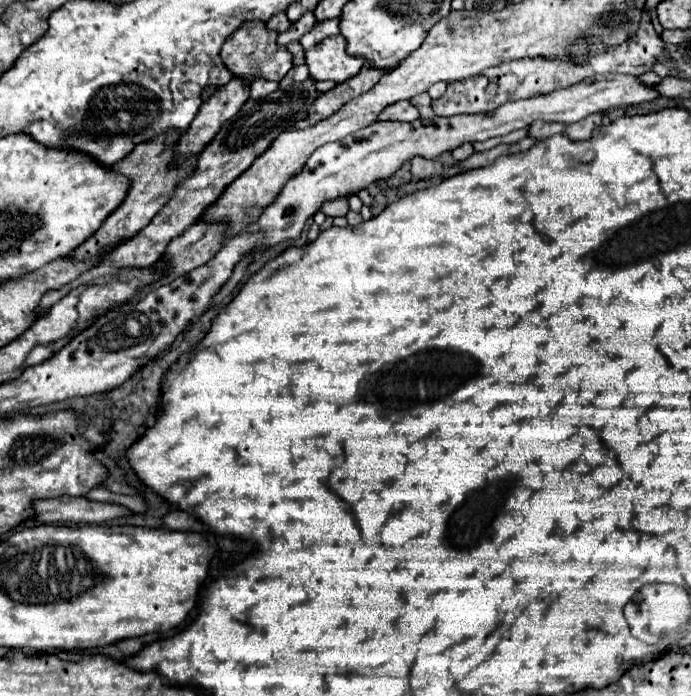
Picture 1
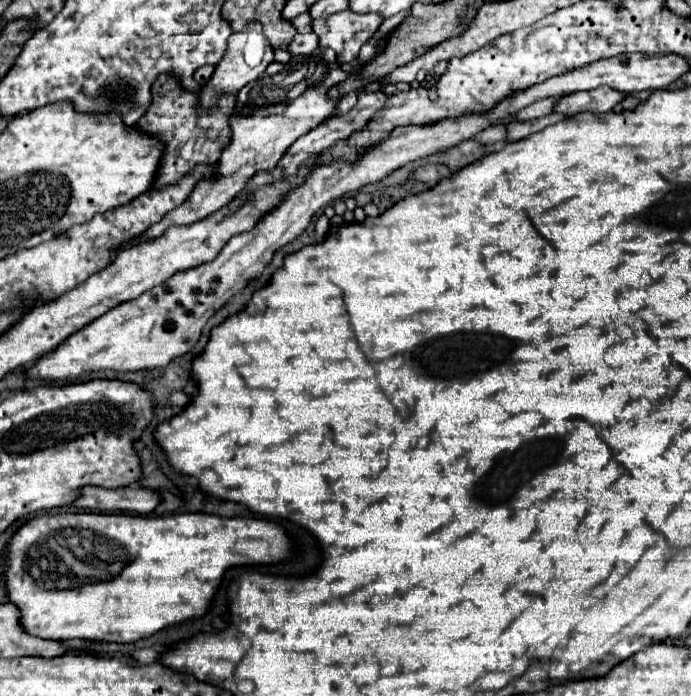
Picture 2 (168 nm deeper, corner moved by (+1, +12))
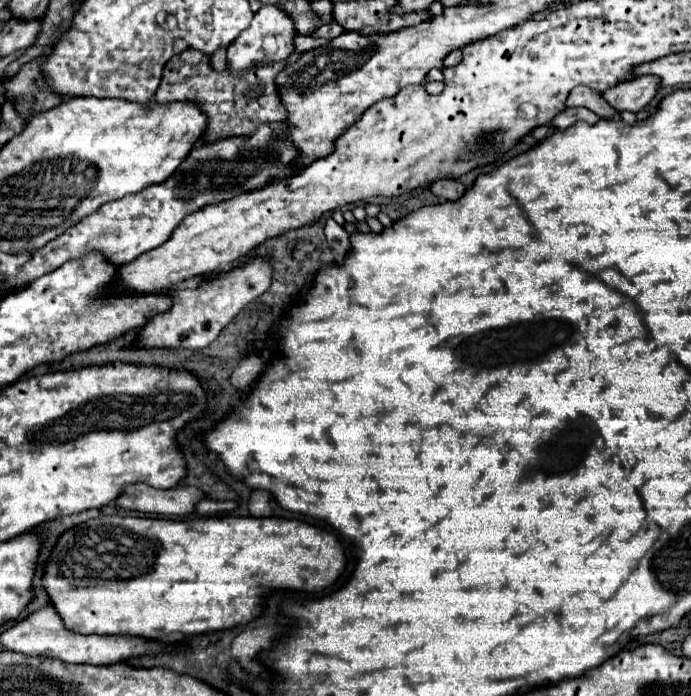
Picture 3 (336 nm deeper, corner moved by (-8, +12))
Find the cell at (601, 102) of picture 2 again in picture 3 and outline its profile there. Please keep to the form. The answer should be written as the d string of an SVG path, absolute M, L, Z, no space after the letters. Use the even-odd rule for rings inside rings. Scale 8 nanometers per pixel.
M637 76L637 78L625 80L623 84L617 84L615 88L611 88L611 92L603 92L601 96L617 112L623 112L623 110L639 112L657 94L657 86L659 86L659 80L655 76Z

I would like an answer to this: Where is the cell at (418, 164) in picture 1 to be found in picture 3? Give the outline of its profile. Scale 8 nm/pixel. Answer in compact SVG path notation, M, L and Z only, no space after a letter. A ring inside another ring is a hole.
M435 180L435 184L431 184L431 192L445 200L457 200L465 192L465 186L459 180Z

